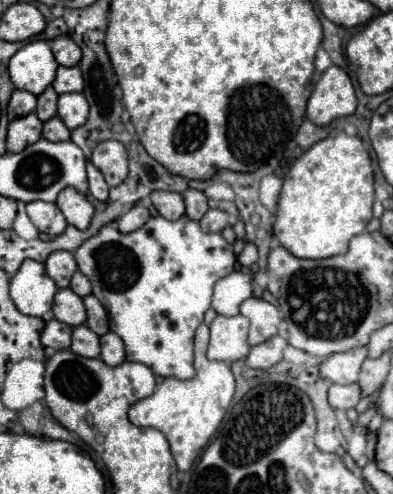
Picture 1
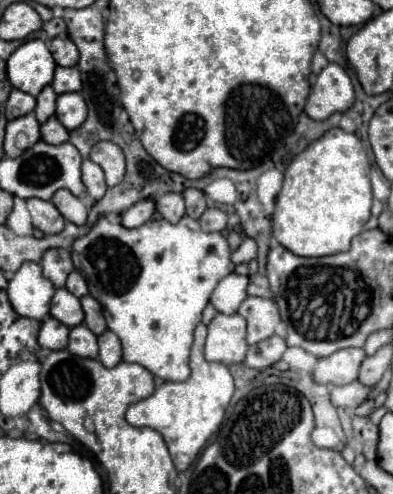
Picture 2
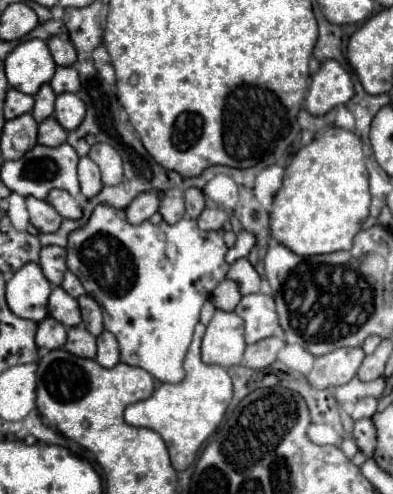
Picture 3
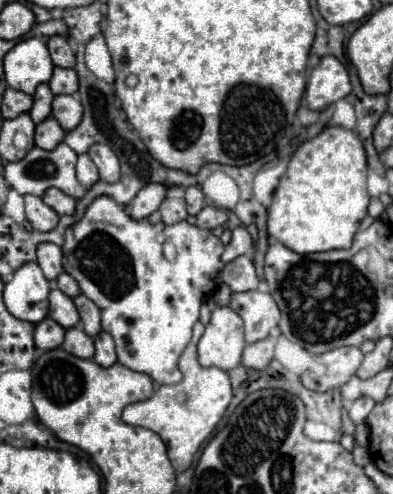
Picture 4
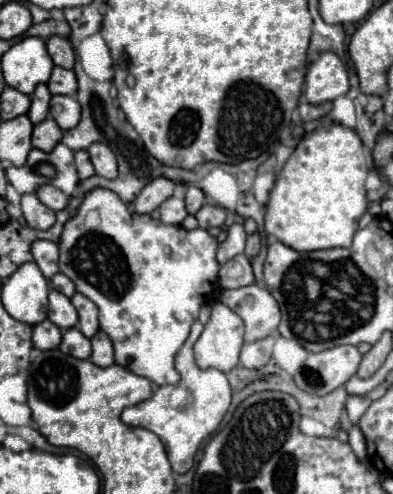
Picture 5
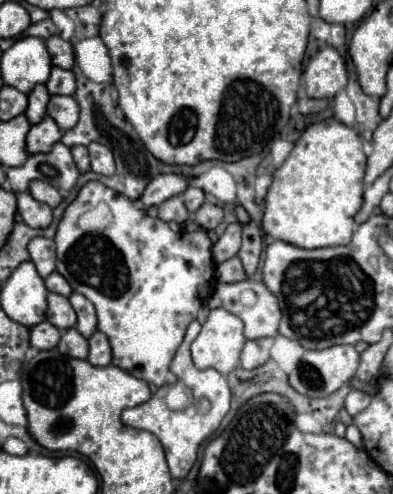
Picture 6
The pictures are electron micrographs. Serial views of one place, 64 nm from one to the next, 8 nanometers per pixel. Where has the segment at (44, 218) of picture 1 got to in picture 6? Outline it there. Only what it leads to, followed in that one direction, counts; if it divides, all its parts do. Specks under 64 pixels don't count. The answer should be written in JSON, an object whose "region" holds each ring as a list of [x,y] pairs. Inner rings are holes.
{"region":[[[18,194],[18,214],[32,228],[48,228],[52,224],[52,208],[32,198],[32,194]]]}

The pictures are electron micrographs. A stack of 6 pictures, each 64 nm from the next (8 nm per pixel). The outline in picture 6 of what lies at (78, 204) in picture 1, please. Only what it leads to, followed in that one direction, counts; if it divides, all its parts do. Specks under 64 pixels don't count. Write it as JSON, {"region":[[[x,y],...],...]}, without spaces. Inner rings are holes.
{"region":[[[34,180],[30,184],[30,194],[38,200],[38,202],[44,202],[48,204],[50,208],[56,208],[60,202],[62,202],[62,194],[52,188],[48,182],[42,182],[42,180]]]}

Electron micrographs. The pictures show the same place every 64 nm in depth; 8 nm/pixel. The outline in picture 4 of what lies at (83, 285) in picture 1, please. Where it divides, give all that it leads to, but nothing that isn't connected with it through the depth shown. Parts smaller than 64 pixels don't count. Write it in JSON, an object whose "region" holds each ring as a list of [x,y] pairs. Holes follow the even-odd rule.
{"region":[[[62,272],[62,274],[58,276],[56,286],[58,286],[66,296],[70,296],[70,298],[76,298],[76,296],[80,294],[80,286],[78,286],[76,280],[74,280],[72,276],[68,276],[66,272]]]}

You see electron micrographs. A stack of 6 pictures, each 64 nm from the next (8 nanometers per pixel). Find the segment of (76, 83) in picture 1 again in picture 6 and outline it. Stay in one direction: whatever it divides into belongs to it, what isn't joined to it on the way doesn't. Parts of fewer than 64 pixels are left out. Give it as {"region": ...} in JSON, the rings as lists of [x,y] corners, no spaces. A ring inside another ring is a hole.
{"region":[[[54,66],[46,88],[48,88],[50,94],[74,94],[74,92],[76,92],[76,78],[74,78],[74,72]]]}

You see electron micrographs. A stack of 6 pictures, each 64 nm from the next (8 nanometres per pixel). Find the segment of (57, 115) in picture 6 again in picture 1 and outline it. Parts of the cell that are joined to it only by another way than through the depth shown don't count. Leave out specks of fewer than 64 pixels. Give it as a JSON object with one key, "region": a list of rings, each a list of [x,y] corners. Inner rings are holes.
{"region":[[[70,92],[70,94],[60,94],[58,98],[58,116],[62,122],[74,130],[82,126],[88,118],[88,102],[80,92]]]}

